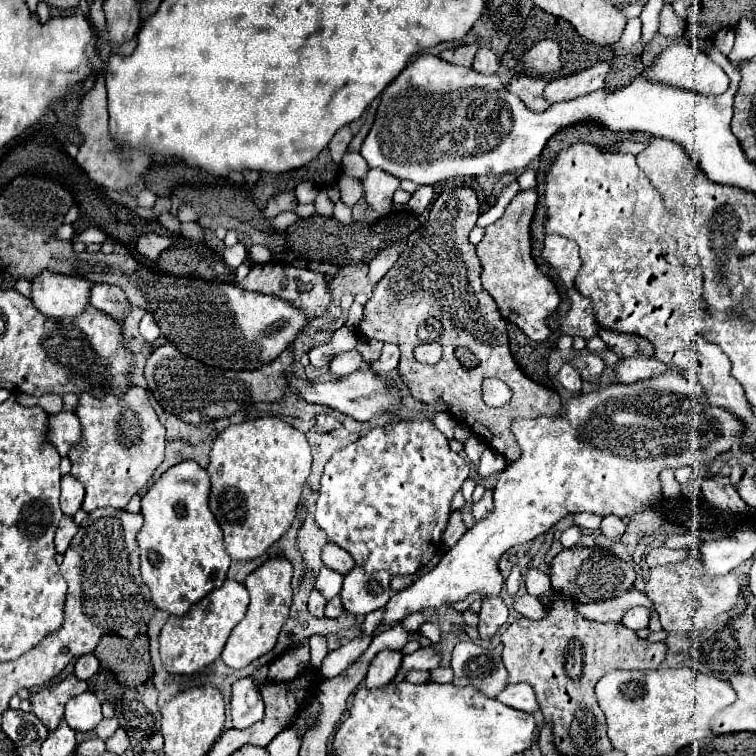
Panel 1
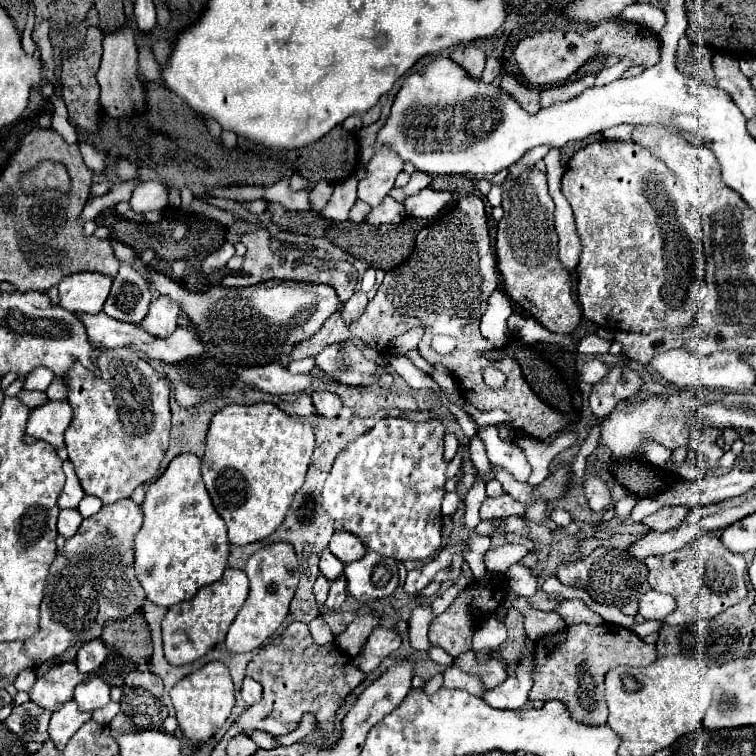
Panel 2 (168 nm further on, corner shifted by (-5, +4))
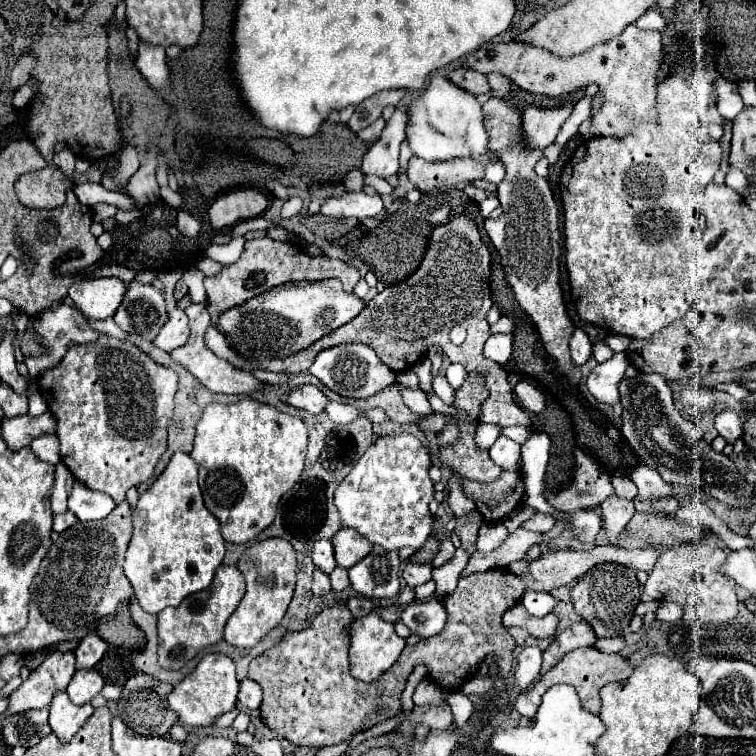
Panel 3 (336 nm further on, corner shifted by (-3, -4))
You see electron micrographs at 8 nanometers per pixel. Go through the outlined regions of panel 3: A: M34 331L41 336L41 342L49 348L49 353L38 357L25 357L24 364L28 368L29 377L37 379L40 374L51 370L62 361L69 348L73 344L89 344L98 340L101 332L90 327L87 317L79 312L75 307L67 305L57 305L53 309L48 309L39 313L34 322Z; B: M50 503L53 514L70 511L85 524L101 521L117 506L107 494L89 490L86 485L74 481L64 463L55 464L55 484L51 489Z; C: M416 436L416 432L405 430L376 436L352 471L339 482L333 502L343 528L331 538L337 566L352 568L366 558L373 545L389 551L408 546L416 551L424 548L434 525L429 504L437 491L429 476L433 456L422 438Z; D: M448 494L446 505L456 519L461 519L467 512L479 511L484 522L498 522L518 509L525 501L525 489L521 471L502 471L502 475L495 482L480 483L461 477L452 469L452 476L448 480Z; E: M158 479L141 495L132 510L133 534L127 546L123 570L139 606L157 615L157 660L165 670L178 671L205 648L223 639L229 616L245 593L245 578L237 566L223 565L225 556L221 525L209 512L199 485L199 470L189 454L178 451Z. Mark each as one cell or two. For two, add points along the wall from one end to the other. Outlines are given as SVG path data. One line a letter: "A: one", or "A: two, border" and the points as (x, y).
A: one
B: two, border (75, 481), (70, 487), (68, 494), (68, 510)
C: two, border (343, 527), (353, 527), (373, 544)
D: two, border (462, 477), (463, 491), (477, 509)
E: two, border (222, 565), (204, 589), (190, 593), (177, 606), (165, 607), (156, 614)

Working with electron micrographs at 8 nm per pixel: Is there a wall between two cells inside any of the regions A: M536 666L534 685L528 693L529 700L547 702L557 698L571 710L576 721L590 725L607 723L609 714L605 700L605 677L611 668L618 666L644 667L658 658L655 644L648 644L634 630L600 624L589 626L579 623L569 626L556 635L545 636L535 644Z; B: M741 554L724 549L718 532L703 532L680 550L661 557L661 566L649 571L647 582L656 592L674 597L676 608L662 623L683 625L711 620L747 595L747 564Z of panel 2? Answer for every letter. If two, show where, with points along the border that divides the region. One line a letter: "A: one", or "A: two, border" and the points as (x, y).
A: one
B: one

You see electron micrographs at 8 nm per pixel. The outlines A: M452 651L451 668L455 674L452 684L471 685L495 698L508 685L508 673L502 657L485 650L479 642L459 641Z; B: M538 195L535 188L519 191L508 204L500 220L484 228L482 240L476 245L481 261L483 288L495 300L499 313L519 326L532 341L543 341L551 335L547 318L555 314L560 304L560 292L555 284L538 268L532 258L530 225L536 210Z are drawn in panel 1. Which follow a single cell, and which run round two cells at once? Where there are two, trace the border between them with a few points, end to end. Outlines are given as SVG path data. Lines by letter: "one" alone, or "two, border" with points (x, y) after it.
A: one
B: one

